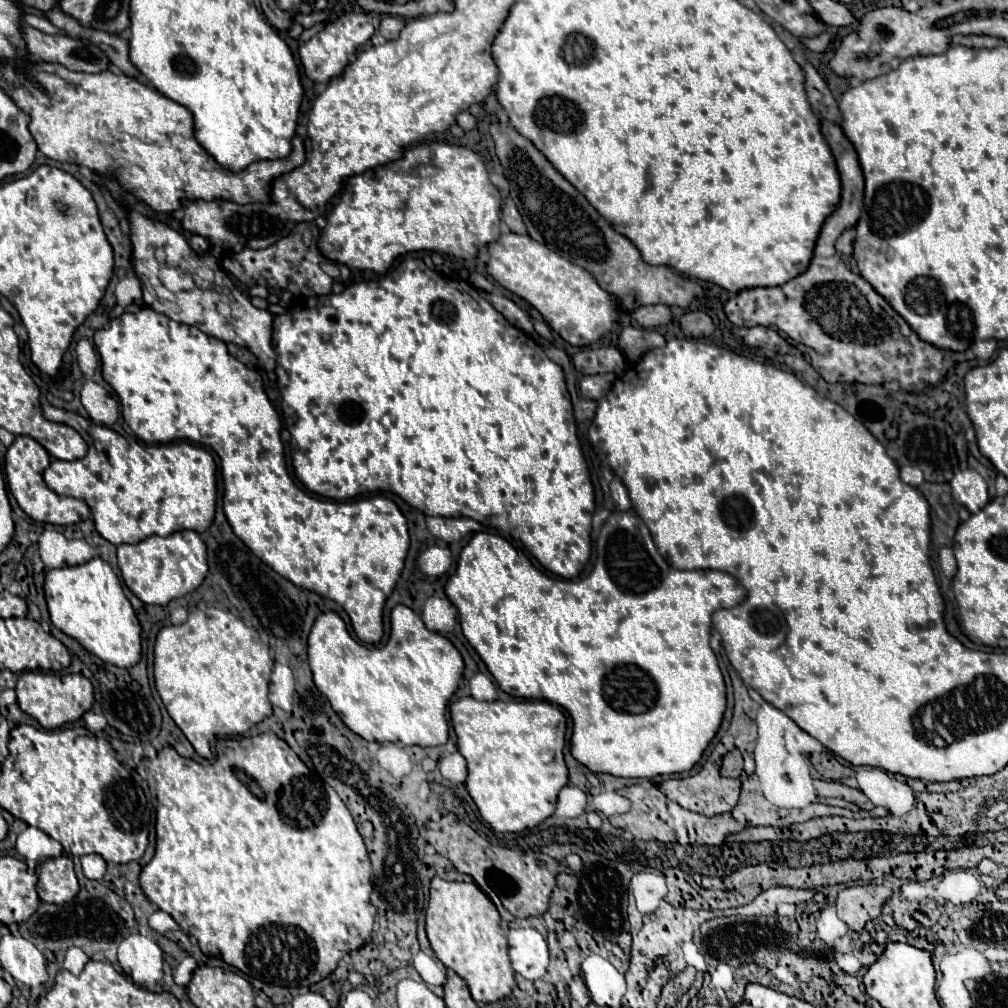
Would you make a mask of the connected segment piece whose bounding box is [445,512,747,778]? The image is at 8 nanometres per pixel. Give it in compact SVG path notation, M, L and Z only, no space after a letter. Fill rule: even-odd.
M619 512L611 514L603 524L597 538L597 564L589 575L581 580L565 580L549 578L541 570L537 570L529 558L523 558L505 538L495 534L479 532L471 538L471 542L463 548L455 574L447 580L445 592L449 600L453 600L459 610L459 620L465 638L477 650L481 660L487 664L489 672L495 676L499 688L515 698L541 698L553 704L563 706L573 718L573 736L571 736L571 754L591 772L607 772L621 778L653 778L655 776L671 776L691 770L703 756L707 744L715 738L723 712L726 710L726 692L723 674L719 670L717 658L709 646L711 638L711 616L715 610L733 608L741 604L747 596L745 588L727 572L721 570L675 570L669 568L661 556L661 566L653 562L649 556L657 552L655 544L643 544L643 536L651 536L647 526L639 516L623 516ZM649 548L649 556L643 552Z

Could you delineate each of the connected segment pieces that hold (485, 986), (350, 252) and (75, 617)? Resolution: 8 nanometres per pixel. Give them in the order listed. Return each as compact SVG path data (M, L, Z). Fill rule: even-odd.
M439 876L431 880L431 894L429 894L429 906L427 906L427 938L437 954L437 958L443 962L445 968L459 974L469 990L475 1002L495 1002L511 994L515 986L515 972L511 966L511 960L507 956L508 926L502 923L501 916L495 908L495 904L479 890L477 884L467 882L449 882Z
M441 142L411 146L405 150L403 158L353 176L345 186L339 204L327 218L317 246L325 258L349 268L385 274L397 256L417 250L437 250L455 258L473 260L481 248L499 240L501 194L491 184L483 160L465 146Z
M93 558L81 566L63 566L45 576L45 598L53 624L75 638L87 652L119 668L131 668L141 660L141 626L125 598L111 566Z

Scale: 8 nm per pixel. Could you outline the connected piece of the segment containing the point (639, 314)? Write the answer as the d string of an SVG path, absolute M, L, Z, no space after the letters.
M653 304L653 306L641 306L631 312L631 318L639 322L643 328L655 328L671 322L671 310L665 304Z

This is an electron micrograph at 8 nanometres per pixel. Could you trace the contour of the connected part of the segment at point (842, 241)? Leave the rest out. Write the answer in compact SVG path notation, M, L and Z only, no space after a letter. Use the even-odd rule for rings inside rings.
M849 228L841 234L841 238L837 240L837 252L839 254L853 254L853 240L855 240L855 228Z

